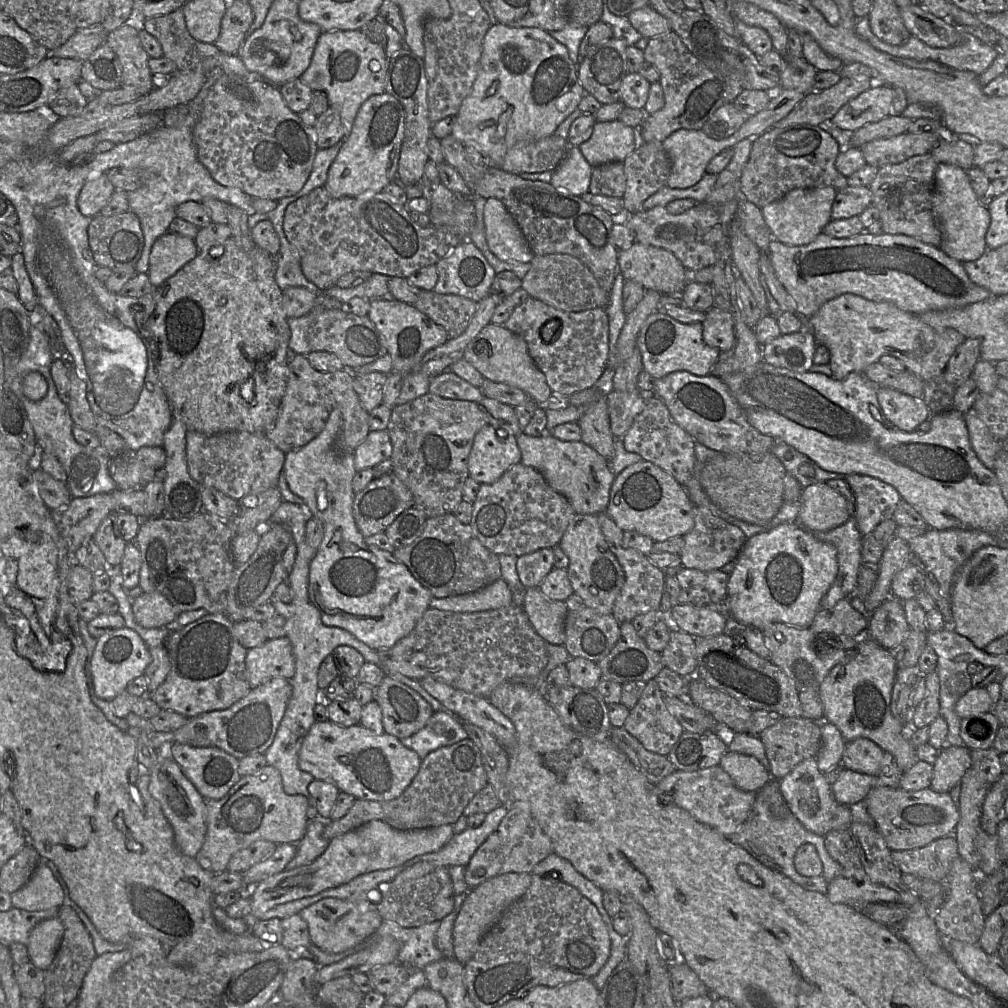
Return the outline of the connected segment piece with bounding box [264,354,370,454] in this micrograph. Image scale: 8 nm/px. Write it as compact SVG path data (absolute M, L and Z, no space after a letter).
M294 354L291 359L289 359L288 362L288 377L287 377L287 385L286 385L286 391L285 394L281 400L281 404L279 407L279 412L277 419L275 423L268 429L266 430L265 436L277 447L279 448L282 452L285 454L290 452L290 451L295 451L300 449L301 447L305 446L307 443L309 443L312 439L314 439L325 427L326 421L329 417L330 412L334 409L338 408L340 409L342 413L342 426L340 429L340 432L338 434L338 438L336 441L336 445L339 449L346 451L346 452L354 452L354 450L365 440L367 437L368 433L370 432L369 428L369 413L366 411L366 409L362 406L359 397L357 393L355 392L353 388L353 376L349 373L348 370L345 370L345 367L343 370L335 371L335 372L321 372L313 368L307 358L306 355L301 355L301 354Z

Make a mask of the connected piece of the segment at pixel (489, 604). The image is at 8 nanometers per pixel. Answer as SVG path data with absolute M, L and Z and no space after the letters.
M501 577L488 586L454 597L432 598L430 608L441 611L472 613L505 608L513 602L513 594Z

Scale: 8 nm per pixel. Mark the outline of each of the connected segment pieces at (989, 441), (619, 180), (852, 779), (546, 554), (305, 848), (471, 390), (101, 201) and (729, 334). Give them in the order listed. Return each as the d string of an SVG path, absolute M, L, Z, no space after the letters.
M971 407L965 413L971 447L978 459L990 470L993 470L995 456L1002 448L1002 442L996 440L989 432L986 425L977 416L976 411Z
M610 162L592 169L589 192L594 195L622 198L626 177L622 162Z
M844 769L831 786L831 791L840 805L851 806L864 800L874 786L875 776Z
M545 548L517 559L517 573L526 589L539 587L554 569L553 549Z
M324 820L309 821L304 837L296 844L296 855L287 869L308 865L326 851L330 840L323 835L325 822Z
M450 370L429 377L429 392L437 396L472 402L479 402L484 397L480 388L471 385Z
M106 173L88 180L82 187L77 206L79 211L87 217L98 215L109 202L115 188L108 180Z
M713 306L706 313L703 326L703 341L720 352L731 349L735 343L734 318L728 311Z

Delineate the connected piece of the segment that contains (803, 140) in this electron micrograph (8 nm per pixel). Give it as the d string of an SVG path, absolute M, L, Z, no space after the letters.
M808 124L789 125L782 128L771 127L752 139L751 153L739 177L739 196L756 205L760 209L781 199L794 189L812 189L832 187L836 191L848 186L847 177L835 167L836 159L844 147L844 140L836 140L832 134L821 127Z

